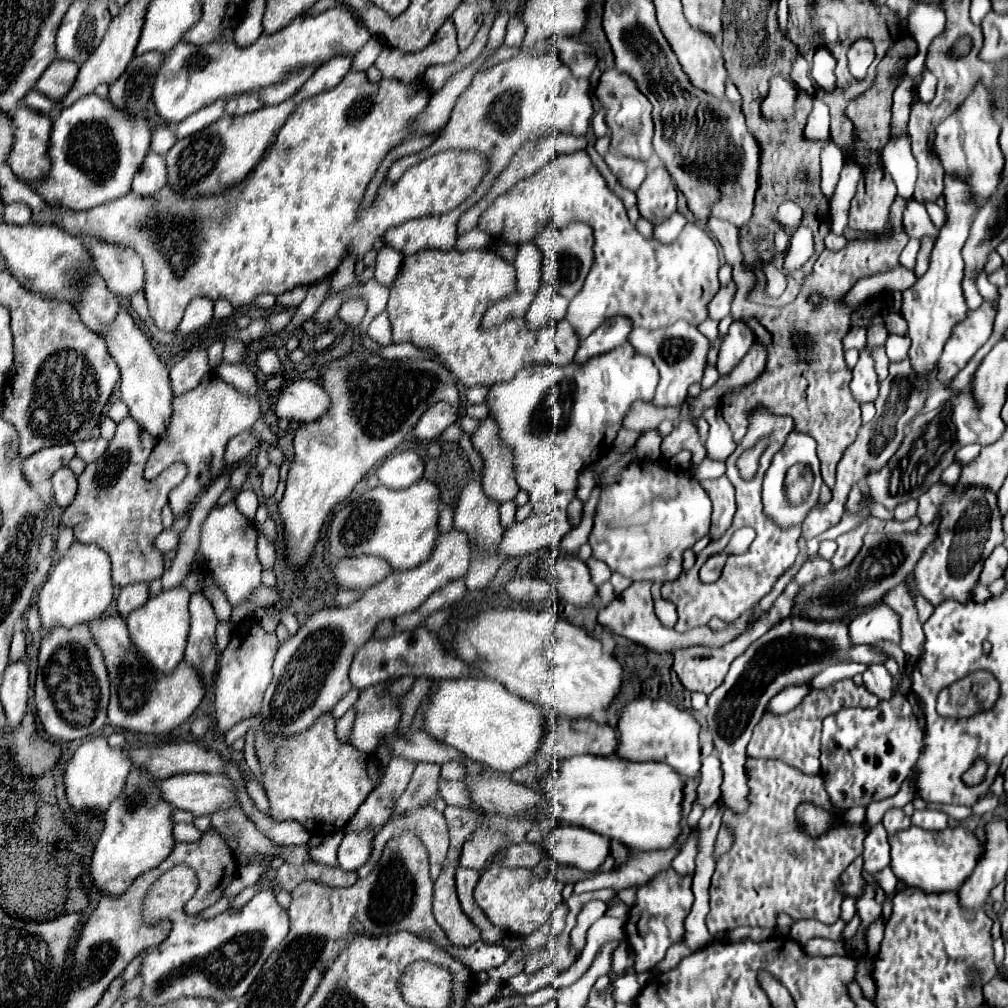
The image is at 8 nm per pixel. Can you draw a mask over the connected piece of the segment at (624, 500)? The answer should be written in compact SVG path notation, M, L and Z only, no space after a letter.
M634 461L620 479L604 489L594 515L594 527L590 533L590 545L596 559L602 559L612 571L630 577L632 581L674 581L682 571L682 553L702 539L710 529L712 501L704 487L688 473L678 471L670 461Z

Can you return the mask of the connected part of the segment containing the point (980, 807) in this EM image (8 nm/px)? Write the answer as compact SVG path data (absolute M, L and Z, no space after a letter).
M984 795L984 797L980 797L980 799L972 805L972 815L984 815L984 813L992 811L996 805L998 805L998 797Z

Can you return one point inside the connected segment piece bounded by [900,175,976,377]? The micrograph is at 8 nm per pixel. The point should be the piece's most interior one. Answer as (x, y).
(935, 305)

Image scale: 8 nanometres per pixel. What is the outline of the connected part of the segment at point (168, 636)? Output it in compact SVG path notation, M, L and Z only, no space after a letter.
M178 585L178 587L158 593L156 597L150 597L140 609L128 615L128 629L130 629L132 643L158 671L168 673L184 659L184 647L188 639L188 629L190 629L186 625L188 599L190 599L190 591Z

